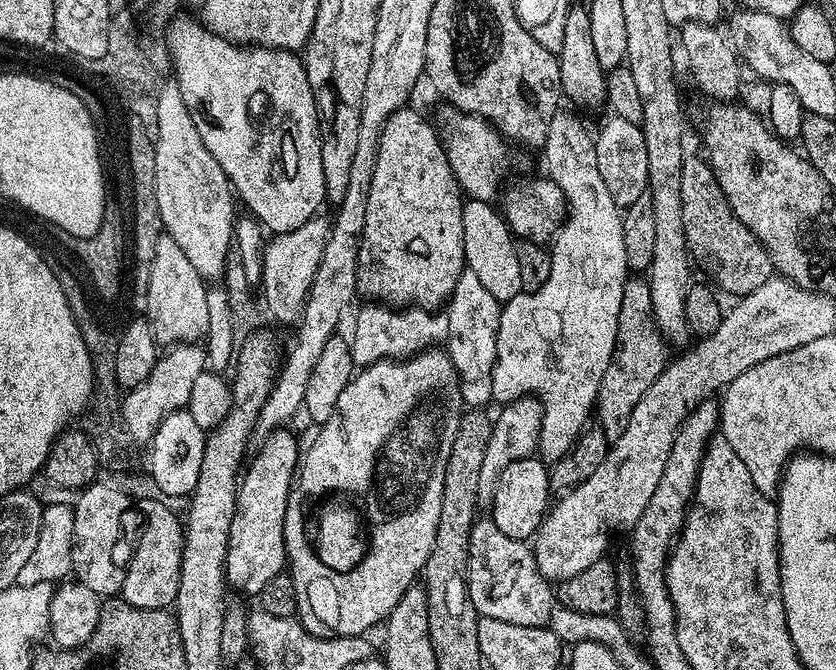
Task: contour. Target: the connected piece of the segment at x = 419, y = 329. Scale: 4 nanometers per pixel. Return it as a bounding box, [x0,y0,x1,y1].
[350,302,448,369]

